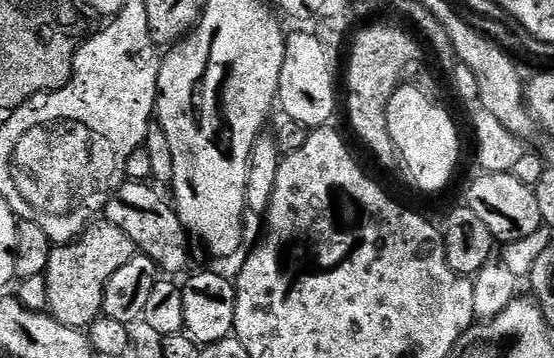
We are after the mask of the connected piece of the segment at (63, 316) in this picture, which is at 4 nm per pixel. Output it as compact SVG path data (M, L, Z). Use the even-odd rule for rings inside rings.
M96 220L73 242L54 247L47 265L49 300L47 310L52 318L75 330L90 327L103 313L105 284L122 266L137 256L133 240L117 228L117 224Z

